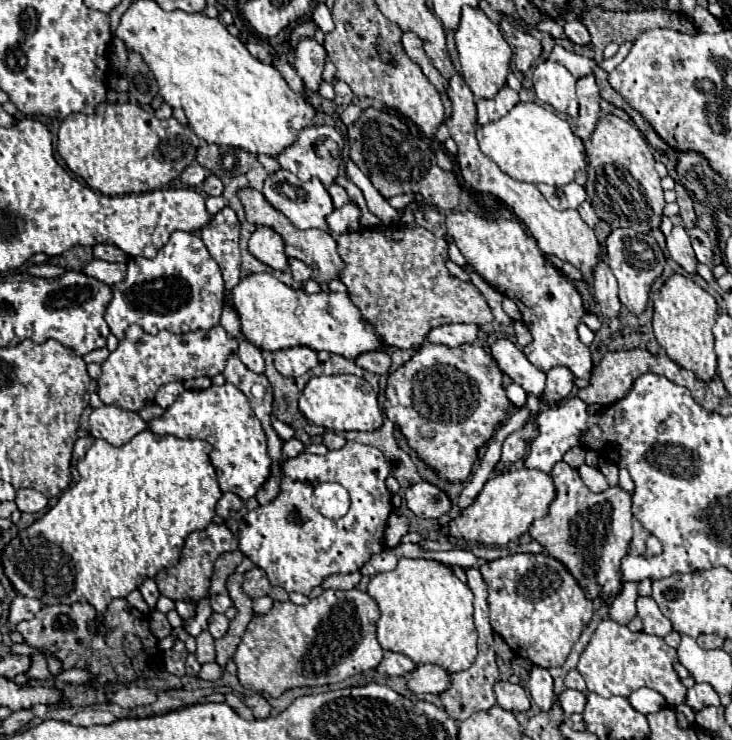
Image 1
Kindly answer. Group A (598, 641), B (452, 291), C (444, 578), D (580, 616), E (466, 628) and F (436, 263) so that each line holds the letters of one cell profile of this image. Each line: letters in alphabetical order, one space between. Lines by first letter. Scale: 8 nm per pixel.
A
B F
C E
D

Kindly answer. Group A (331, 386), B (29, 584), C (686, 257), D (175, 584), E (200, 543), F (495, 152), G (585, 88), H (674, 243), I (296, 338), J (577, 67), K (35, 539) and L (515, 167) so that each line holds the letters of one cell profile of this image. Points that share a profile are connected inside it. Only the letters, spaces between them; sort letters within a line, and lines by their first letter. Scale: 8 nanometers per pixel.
A
B K
C H
D E
F L
G
I
J

